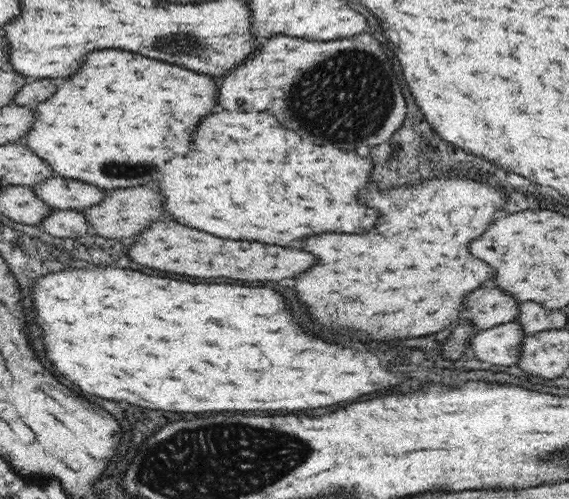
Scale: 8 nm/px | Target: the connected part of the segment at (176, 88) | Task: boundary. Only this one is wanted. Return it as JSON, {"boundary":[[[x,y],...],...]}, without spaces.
{"boundary":[[[95,50],[87,54],[81,68],[65,78],[51,98],[37,104],[35,120],[22,138],[35,155],[52,168],[53,174],[92,184],[104,190],[129,188],[157,182],[159,170],[173,154],[193,150],[191,136],[197,124],[213,112],[217,86],[209,76],[189,72],[185,68],[149,60],[125,50]]]}

